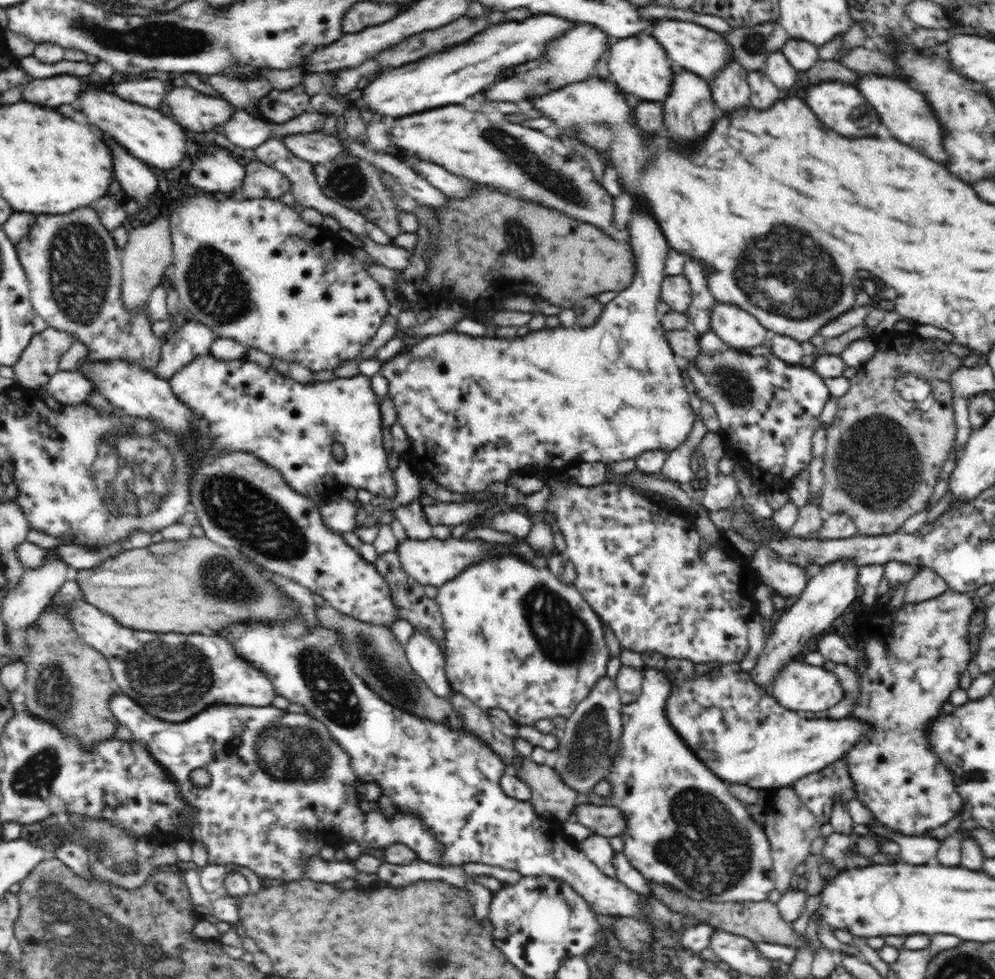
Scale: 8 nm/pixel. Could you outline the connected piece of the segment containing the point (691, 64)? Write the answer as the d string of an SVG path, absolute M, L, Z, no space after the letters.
M654 20L657 21L650 34L662 45L671 63L671 67L678 72L678 68L689 70L700 78L710 80L732 60L732 48L726 39L717 32L693 22L683 20Z

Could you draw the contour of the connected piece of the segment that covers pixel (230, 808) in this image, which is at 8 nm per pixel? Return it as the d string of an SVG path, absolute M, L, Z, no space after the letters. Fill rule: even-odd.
M122 692L116 693L116 696L112 696L112 698L110 698L109 704L110 704L109 709L113 712L113 716L118 720L118 722L123 724L124 726L127 726L130 729L130 732L132 733L132 736L134 739L136 739L136 741L140 741L142 744L146 745L146 749L150 751L150 754L152 754L152 757L154 757L154 759L156 759L156 761L158 761L158 763L160 763L160 765L162 765L162 767L166 769L166 773L170 775L170 779L172 779L172 781L174 781L174 783L176 783L176 785L180 787L180 793L182 793L183 798L186 800L187 806L189 806L189 816L191 816L191 824L188 827L183 827L181 829L180 841L186 841L186 842L189 842L190 844L198 844L198 842L202 842L208 851L208 859L209 859L210 865L236 864L241 867L249 868L250 870L252 870L252 872L256 873L256 875L259 878L264 878L264 879L276 878L278 880L284 881L284 883L294 882L296 880L304 879L304 862L308 860L307 858L309 856L318 854L320 850L324 848L325 846L330 846L330 847L333 846L333 847L336 847L337 849L343 849L344 846L346 846L346 840L356 841L360 845L360 847L362 847L364 851L367 849L386 850L386 848L388 848L388 846L392 846L392 844L404 844L405 846L408 846L408 848L410 848L412 851L414 851L418 855L418 861L428 862L429 864L434 864L435 866L440 866L440 862L442 862L441 852L444 850L444 847L442 847L442 845L440 845L440 843L438 843L438 841L436 841L436 839L434 839L434 837L430 835L430 831L426 831L426 829L422 827L422 821L420 821L420 819L416 819L414 815L410 815L410 813L404 813L404 811L400 811L398 807L396 807L397 810L395 812L395 816L392 819L388 819L388 817L386 817L384 813L380 813L380 811L376 809L372 810L371 812L368 812L368 814L364 814L364 812L360 810L359 800L358 800L358 795L360 791L359 791L359 787L357 786L358 778L353 773L352 765L349 764L349 756L347 755L345 750L341 748L338 742L336 742L333 738L330 738L328 730L326 730L326 728L324 728L324 725L320 724L320 721L316 720L315 718L312 718L312 720L310 720L310 718L308 718L306 714L298 714L298 716L296 716L296 714L294 713L290 714L290 712L286 712L286 709L274 708L274 706L272 705L240 706L239 704L218 704L218 706L212 706L212 708L208 708L208 710L204 710L202 714L196 714L196 718L188 718L186 722L164 722L163 720L160 720L159 718L156 718L152 716L151 714L148 714L137 702L134 702L132 698L130 698L128 695L125 695ZM320 762L324 762L325 770L326 770L326 772L323 772L322 776L318 776L318 774L314 774L314 772L316 772L316 766L318 766ZM198 768L204 768L204 770L208 770L208 772L210 773L211 783L206 788L202 788L202 789L197 788L196 786L194 786L194 783L190 781L190 772L192 772L192 770L198 770Z

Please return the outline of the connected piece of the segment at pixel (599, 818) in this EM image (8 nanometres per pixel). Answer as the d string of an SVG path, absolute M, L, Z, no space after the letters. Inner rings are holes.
M592 803L575 807L577 822L595 834L620 837L627 830L627 819L616 806L596 806Z

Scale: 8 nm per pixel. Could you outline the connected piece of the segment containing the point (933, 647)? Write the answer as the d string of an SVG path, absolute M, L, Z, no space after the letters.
M951 588L947 589L944 594L940 594L937 598L926 600L925 602L908 604L904 603L895 611L888 612L885 608L887 604L886 599L882 601L877 607L878 611L860 613L856 620L856 634L858 640L864 641L864 655L868 659L868 664L864 668L864 673L860 677L861 693L857 703L853 706L850 717L860 719L862 723L866 723L870 727L870 734L866 738L862 738L854 748L848 750L848 754L842 758L844 763L848 765L850 777L852 777L852 784L856 789L857 799L864 804L876 819L884 824L884 827L904 836L928 836L929 831L940 828L950 821L952 818L958 816L964 808L964 801L957 793L955 778L953 774L946 768L942 761L932 752L931 746L927 741L927 728L929 724L938 718L938 715L943 714L942 704L949 700L950 693L959 686L959 678L962 671L966 671L972 652L970 645L968 645L968 625L973 612L973 594L966 592L957 592Z

